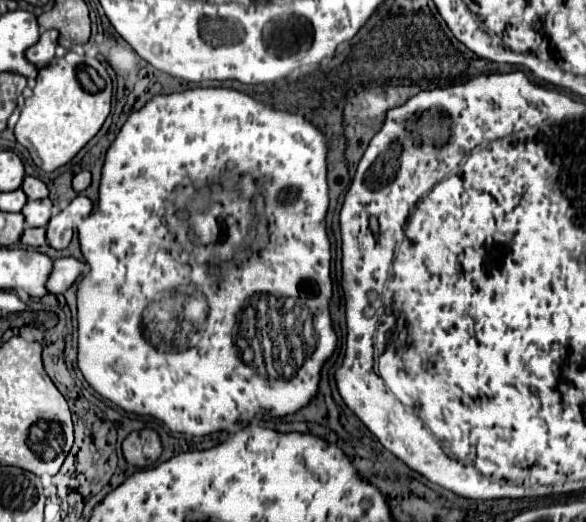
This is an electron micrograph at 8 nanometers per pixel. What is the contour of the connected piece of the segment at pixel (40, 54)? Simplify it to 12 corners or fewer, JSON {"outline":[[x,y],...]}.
{"outline":[[43,31],[39,43],[27,49],[37,67],[55,57],[59,31]]}

